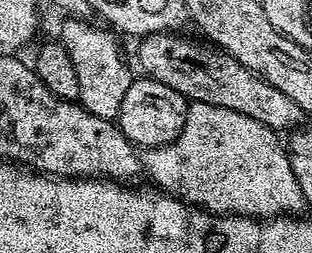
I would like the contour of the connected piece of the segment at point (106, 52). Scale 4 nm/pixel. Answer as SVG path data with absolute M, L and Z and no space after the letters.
M69 18L64 22L66 24L61 28L59 39L71 54L71 62L75 62L75 74L79 74L77 100L91 114L116 121L119 106L123 106L123 98L135 79L128 62L121 57L121 48L116 40L118 37L108 27L96 28L88 24L90 21L85 18Z

